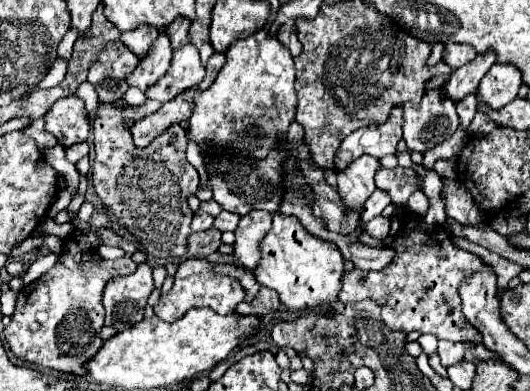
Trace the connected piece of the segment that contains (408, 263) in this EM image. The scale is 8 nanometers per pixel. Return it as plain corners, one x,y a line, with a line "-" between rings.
409,216
405,228
391,238
389,248
395,250
395,260
387,264
387,268
379,272
359,272
359,268
353,268
343,274
339,300
345,304
365,298
377,302
387,328
405,334
415,330
421,334
435,334
439,340
479,344
483,336
463,320
463,310
459,308
459,284
467,280
471,272
487,266
481,256
459,248
445,226
425,224
421,216

